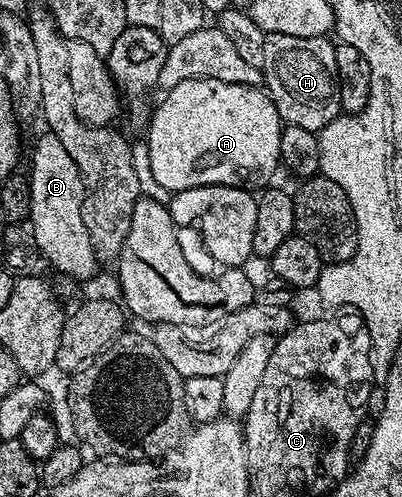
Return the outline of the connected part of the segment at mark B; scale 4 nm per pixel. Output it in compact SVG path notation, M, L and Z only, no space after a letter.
M49 132L34 142L34 152L30 156L30 217L28 225L36 236L39 255L46 258L62 274L70 278L90 278L100 269L88 228L84 228L82 197L84 184L76 160L68 156L64 144Z

